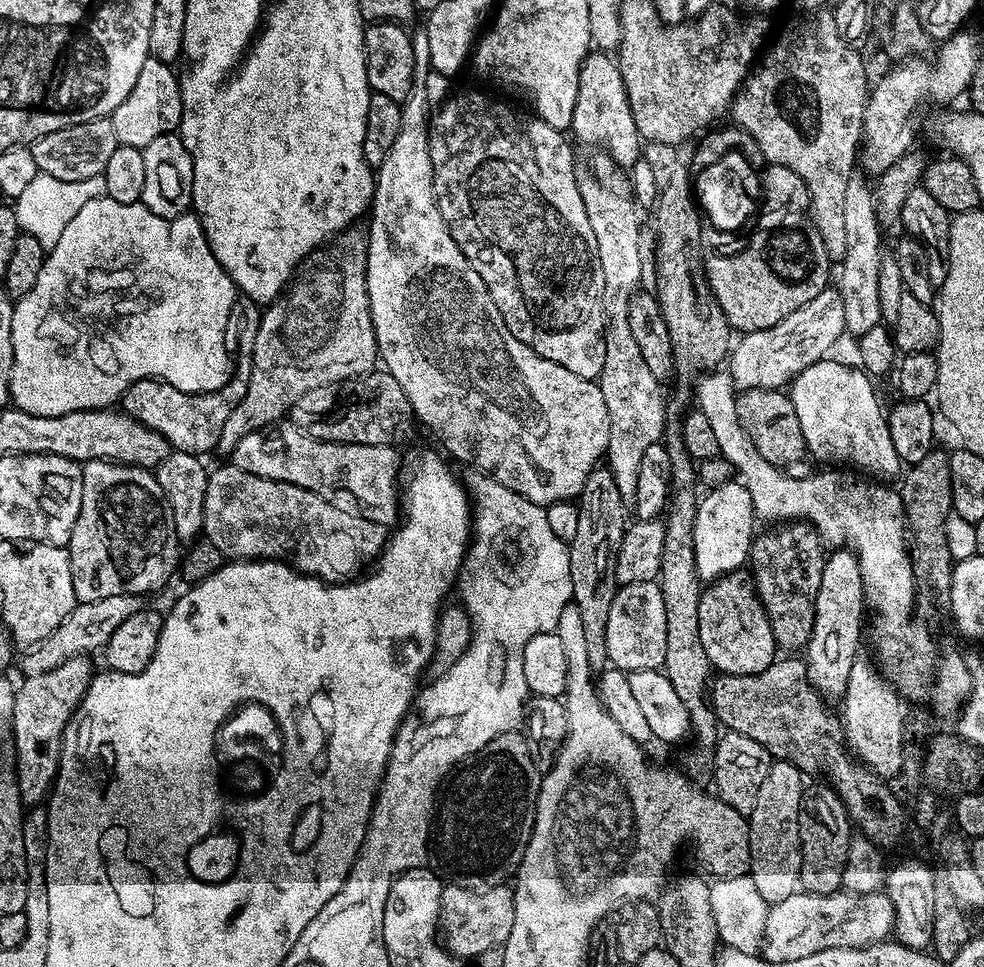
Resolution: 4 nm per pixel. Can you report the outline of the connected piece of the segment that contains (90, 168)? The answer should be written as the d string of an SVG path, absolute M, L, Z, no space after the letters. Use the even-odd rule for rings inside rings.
M105 118L82 122L78 126L66 126L66 130L46 134L33 140L30 149L39 173L58 178L59 181L82 182L95 176L102 176L110 158L114 158L114 150L120 145L120 139L114 130L114 122L111 118Z

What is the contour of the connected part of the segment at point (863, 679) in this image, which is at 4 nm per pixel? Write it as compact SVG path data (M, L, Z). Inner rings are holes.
M858 658L854 666L850 666L850 682L842 698L845 740L857 760L867 765L872 772L892 778L892 775L899 775L902 771L906 709L900 705L900 693L884 679L879 667L871 659L864 659Z

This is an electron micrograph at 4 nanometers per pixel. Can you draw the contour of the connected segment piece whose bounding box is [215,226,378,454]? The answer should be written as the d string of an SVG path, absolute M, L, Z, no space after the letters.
M356 226L349 227L347 230L339 233L331 242L325 243L316 249L312 255L308 256L304 261L296 267L296 271L287 288L281 292L277 300L272 301L263 309L264 317L260 320L260 325L256 328L256 337L252 340L252 359L250 365L252 371L250 375L249 386L246 389L246 396L239 402L230 413L230 418L226 419L226 424L222 429L221 437L218 438L215 451L217 453L224 452L230 454L234 450L234 446L238 446L238 442L242 442L242 438L246 438L246 434L250 434L254 430L264 428L268 424L277 423L291 409L292 405L300 403L301 400L312 395L313 392L319 392L321 388L329 386L339 386L347 381L365 376L367 372L373 371L378 364L378 353L376 351L376 331L372 325L372 315L370 314L370 306L368 305L368 238L363 231L360 232Z

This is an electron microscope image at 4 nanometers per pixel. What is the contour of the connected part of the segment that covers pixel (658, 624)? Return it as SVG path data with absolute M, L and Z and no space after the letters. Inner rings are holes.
M656 580L617 587L610 618L606 622L606 650L611 667L624 672L654 672L664 667L666 658L666 606Z

